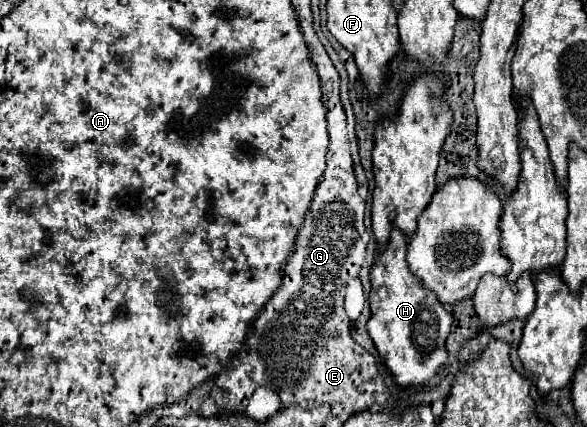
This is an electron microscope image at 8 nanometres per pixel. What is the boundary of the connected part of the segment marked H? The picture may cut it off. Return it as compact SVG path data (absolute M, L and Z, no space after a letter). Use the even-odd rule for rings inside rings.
M393 229L387 251L377 255L373 269L369 273L371 277L371 319L367 323L367 331L381 355L385 355L385 365L393 373L393 379L399 387L411 387L411 385L423 385L429 383L433 377L439 375L439 369L447 361L447 337L451 333L453 315L433 297L433 293L427 293L423 285L417 285L417 277L409 273L407 267L407 239L399 229Z

